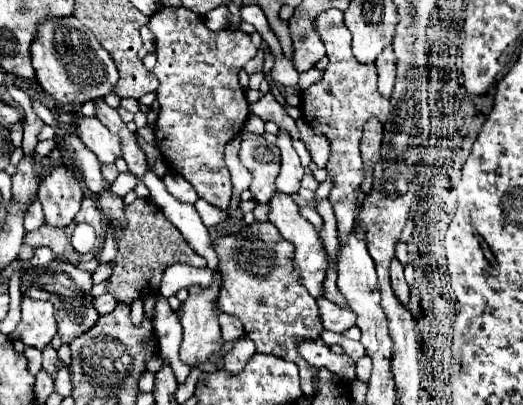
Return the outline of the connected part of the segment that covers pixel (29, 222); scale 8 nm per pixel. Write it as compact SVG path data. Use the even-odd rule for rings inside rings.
M34 202L34 204L30 206L30 210L26 212L26 216L24 216L24 228L26 228L26 232L34 232L34 230L38 230L42 224L44 224L42 206L40 206L40 202Z

